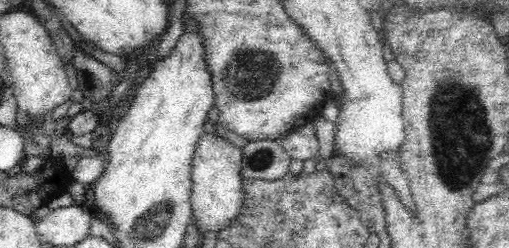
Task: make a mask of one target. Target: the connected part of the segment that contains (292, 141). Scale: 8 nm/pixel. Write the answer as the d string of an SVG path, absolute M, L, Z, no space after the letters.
M313 122L301 125L297 130L291 132L287 137L279 141L283 149L289 153L292 159L305 161L317 157L320 149L317 132L314 130Z

